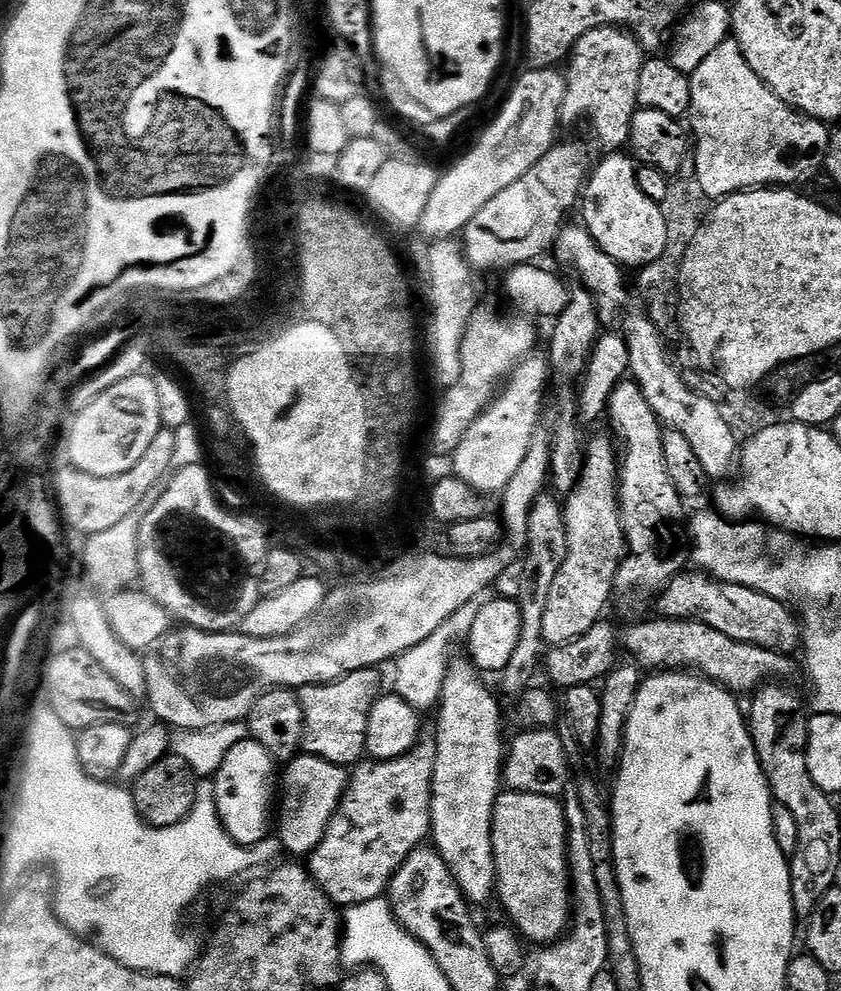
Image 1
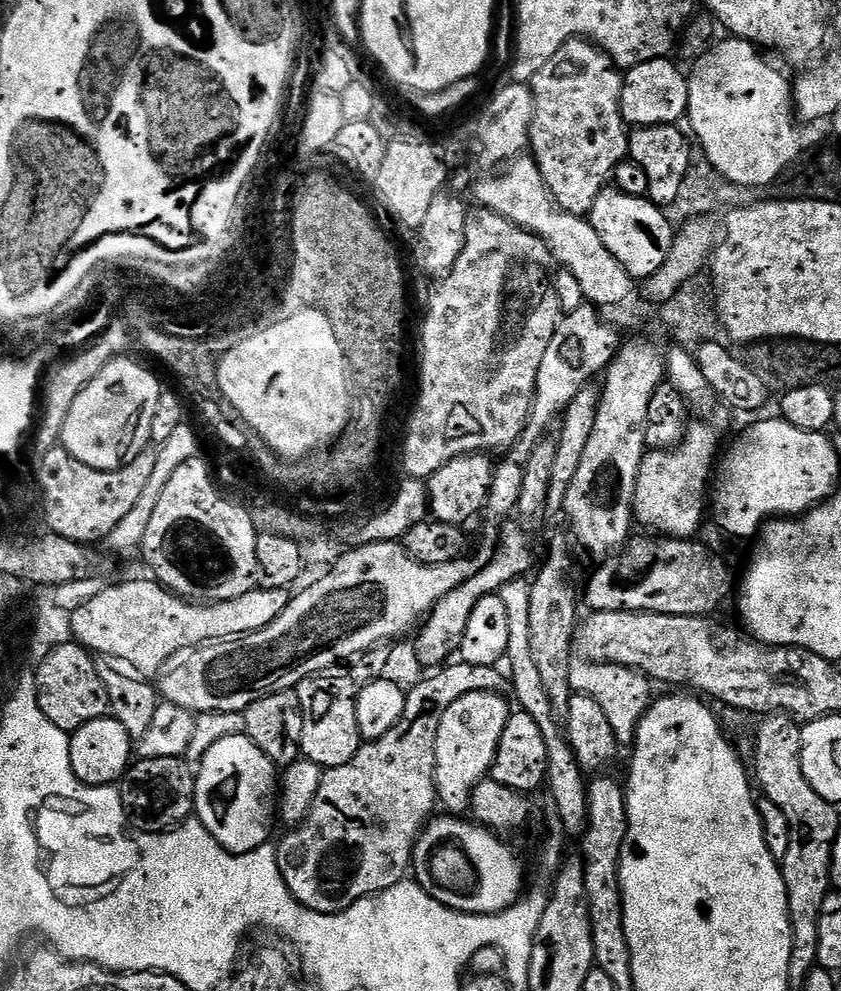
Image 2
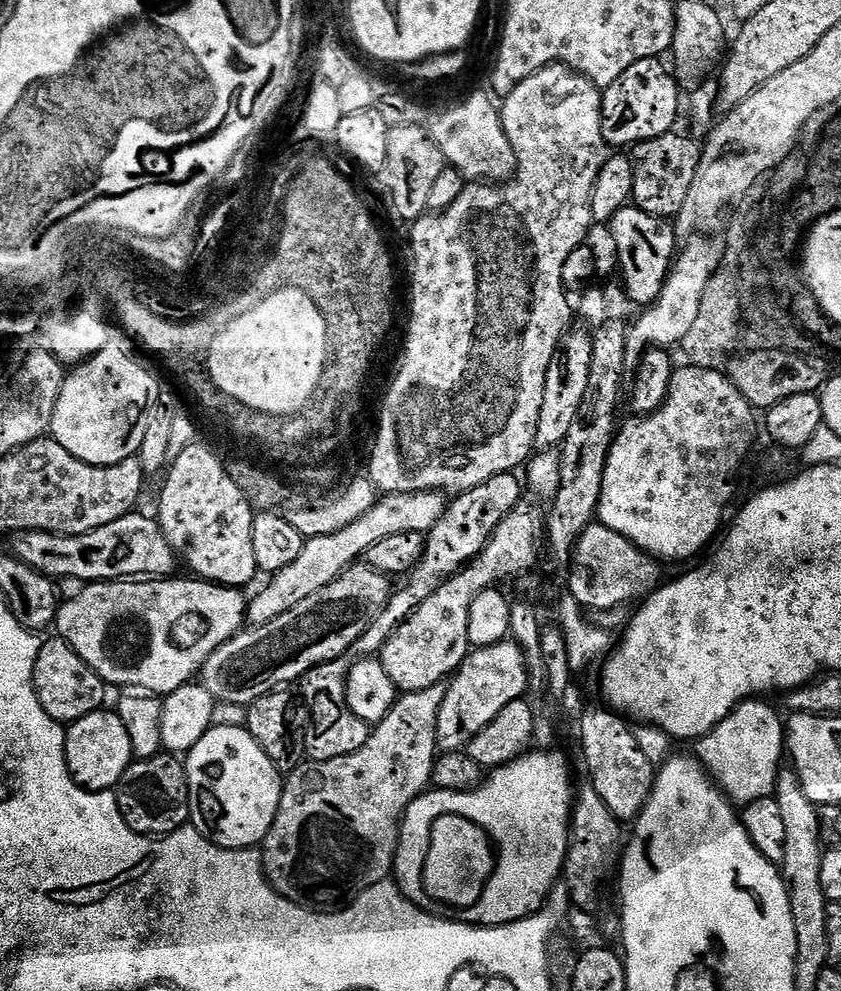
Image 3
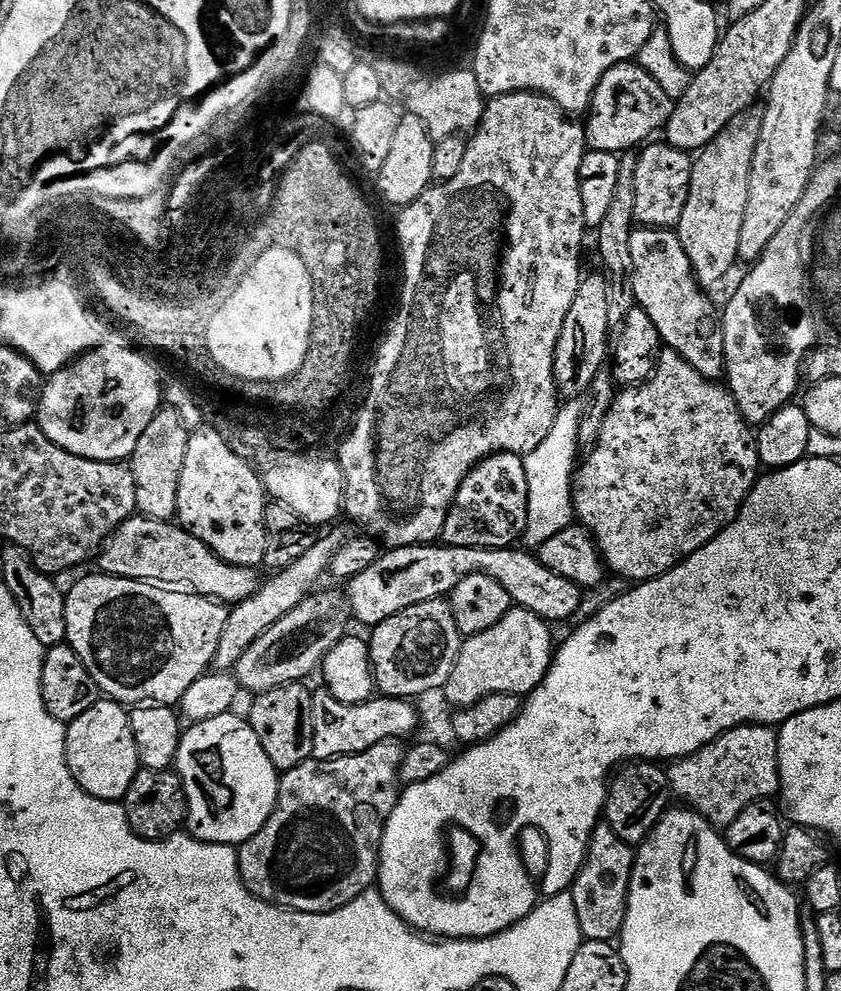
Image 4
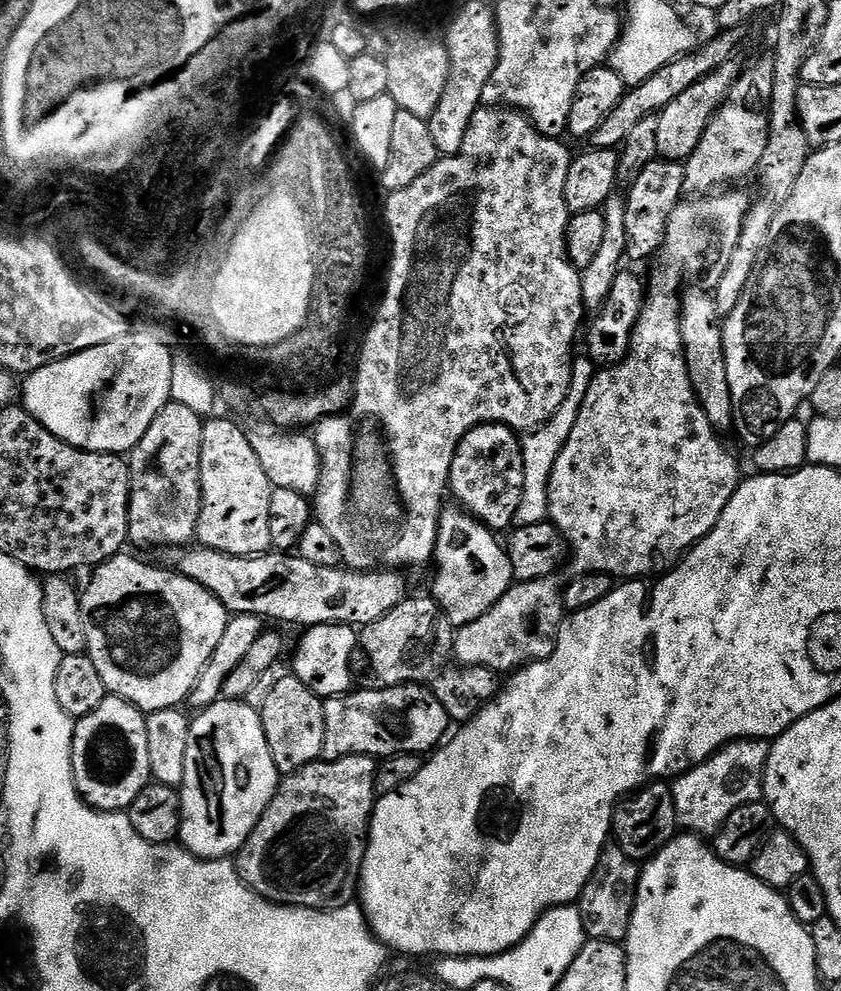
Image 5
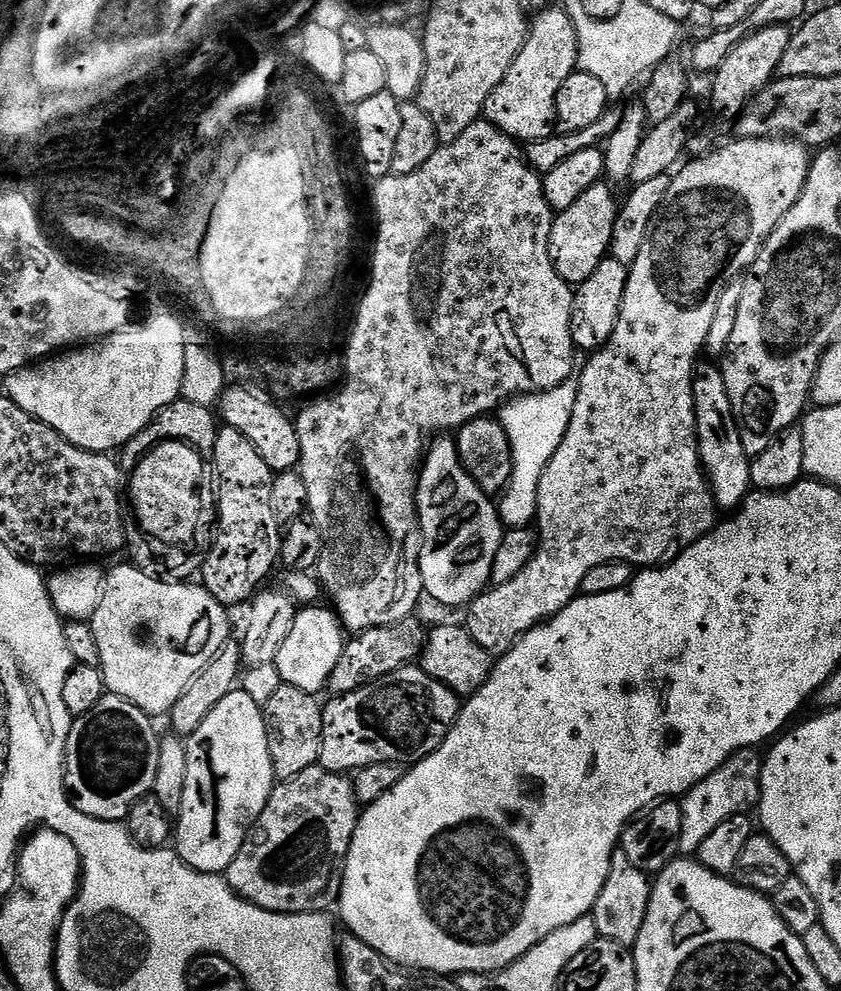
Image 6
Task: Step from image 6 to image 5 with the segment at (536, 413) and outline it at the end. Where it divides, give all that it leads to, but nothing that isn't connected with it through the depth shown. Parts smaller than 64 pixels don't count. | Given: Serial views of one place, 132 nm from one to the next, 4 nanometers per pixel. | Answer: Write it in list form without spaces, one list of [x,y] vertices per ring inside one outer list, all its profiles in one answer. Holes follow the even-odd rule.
[[[577,355],[572,361],[572,381],[570,382],[570,390],[566,394],[566,402],[562,402],[559,412],[554,413],[552,419],[546,421],[541,428],[535,429],[523,437],[520,448],[525,482],[515,518],[515,527],[534,526],[548,520],[550,474],[554,470],[554,462],[558,462],[558,454],[562,450],[566,438],[570,438],[570,430],[574,430],[574,422],[578,418],[582,398],[586,398],[586,390],[597,371],[597,365],[593,364],[587,355]]]

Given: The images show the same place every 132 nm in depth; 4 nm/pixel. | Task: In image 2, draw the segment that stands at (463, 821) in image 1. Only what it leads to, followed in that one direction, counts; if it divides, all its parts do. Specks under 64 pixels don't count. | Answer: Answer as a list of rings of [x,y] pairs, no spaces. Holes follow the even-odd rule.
[[[475,692],[466,694],[442,714],[442,726],[438,726],[438,742],[436,743],[436,795],[439,803],[444,804],[449,813],[464,814],[469,811],[472,791],[478,782],[485,779],[492,771],[494,754],[498,750],[498,742],[502,738],[502,730],[506,730],[506,722],[510,715],[510,707],[505,697],[498,692]]]

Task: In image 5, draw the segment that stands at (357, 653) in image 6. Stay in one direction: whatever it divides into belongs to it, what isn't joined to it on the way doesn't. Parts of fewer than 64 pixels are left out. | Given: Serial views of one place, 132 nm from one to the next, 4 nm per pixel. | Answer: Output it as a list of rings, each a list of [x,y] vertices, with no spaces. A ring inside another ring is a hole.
[[[431,595],[414,596],[405,598],[390,610],[390,614],[378,618],[378,622],[363,625],[359,633],[362,656],[364,652],[376,675],[375,683],[381,688],[393,688],[399,684],[427,685],[435,680],[452,656],[454,629],[444,617],[444,611]]]

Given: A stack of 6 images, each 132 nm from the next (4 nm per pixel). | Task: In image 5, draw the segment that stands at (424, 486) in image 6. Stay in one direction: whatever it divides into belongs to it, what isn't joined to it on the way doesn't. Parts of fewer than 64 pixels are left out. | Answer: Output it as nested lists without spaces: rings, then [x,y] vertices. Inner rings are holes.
[[[445,507],[440,513],[436,535],[436,577],[432,580],[431,595],[453,629],[466,626],[480,618],[512,587],[514,577],[505,545],[496,541],[497,533],[459,507]]]

